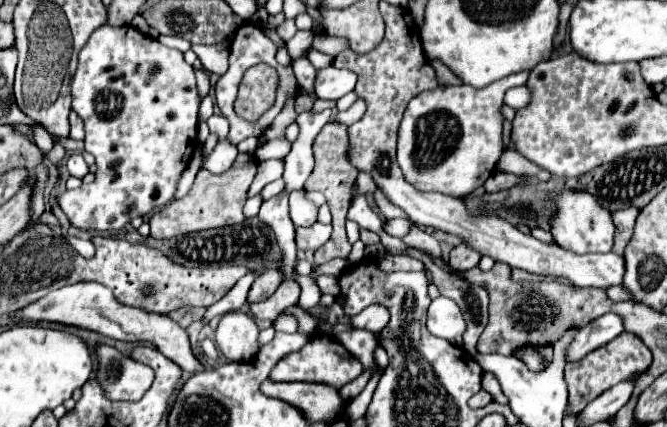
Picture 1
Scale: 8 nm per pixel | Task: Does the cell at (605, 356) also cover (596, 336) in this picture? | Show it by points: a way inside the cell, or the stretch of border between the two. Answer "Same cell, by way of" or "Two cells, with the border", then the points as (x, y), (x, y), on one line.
Two cells, with the border (567, 364), (580, 361), (588, 353), (610, 343), (612, 339), (621, 335), (625, 330)

